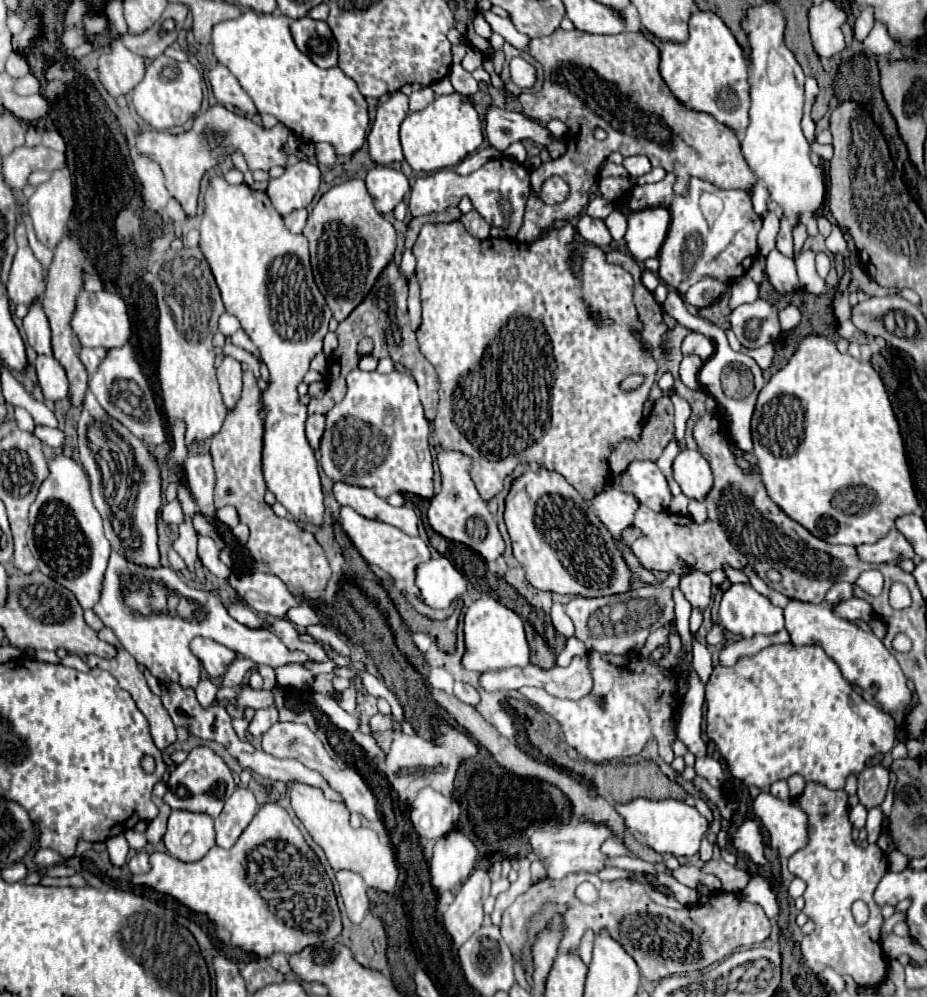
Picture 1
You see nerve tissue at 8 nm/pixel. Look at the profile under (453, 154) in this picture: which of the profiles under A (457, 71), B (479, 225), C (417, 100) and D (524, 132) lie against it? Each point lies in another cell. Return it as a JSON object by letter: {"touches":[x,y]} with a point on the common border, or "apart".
{"A":{"touches":[461,92]},"B":"apart","C":{"touches":[424,107]},"D":{"touches":[483,126]}}

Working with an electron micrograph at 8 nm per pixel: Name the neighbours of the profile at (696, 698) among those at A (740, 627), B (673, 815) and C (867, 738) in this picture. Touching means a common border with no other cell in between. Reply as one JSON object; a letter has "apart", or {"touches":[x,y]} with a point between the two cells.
{"A":"apart","B":"apart","C":{"touches":[704,711]}}

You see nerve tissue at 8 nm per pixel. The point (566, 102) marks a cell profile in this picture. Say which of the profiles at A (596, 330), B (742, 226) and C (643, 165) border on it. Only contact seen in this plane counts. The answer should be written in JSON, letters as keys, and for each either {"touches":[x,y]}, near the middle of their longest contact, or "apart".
{"A":{"touches":[534,239]},"B":{"touches":[719,187]},"C":{"touches":[644,156]}}

